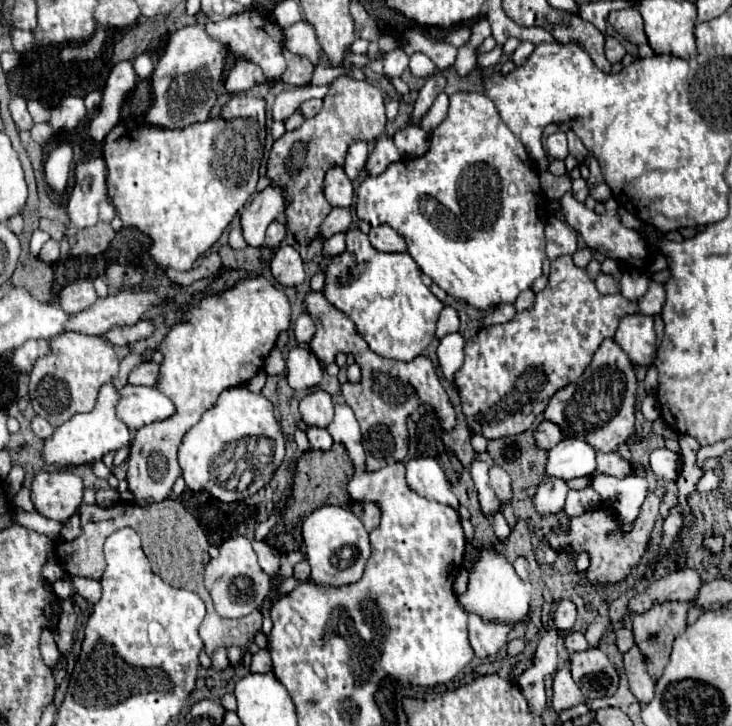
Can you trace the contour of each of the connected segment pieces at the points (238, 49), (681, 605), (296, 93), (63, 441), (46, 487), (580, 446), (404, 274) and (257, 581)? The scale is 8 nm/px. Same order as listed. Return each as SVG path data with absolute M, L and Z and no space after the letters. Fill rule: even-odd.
M252 11L252 13L242 13L236 15L228 21L212 22L208 21L208 17L203 13L196 14L197 21L206 21L206 31L214 39L222 41L224 45L228 45L236 57L242 59L250 59L256 65L262 65L262 71L268 77L278 77L284 73L286 69L286 61L282 55L282 31L278 25L274 25L274 19L270 17L270 13L260 13L260 11Z
M664 601L664 603L652 605L644 613L630 613L630 619L632 619L632 625L634 625L634 639L636 639L636 645L638 645L640 653L644 655L646 669L648 669L650 677L658 679L662 675L662 671L668 663L670 643L674 641L674 637L678 637L686 629L688 611L690 611L688 601Z
M306 85L306 87L286 89L286 91L276 95L276 101L274 101L274 107L272 107L272 115L278 121L286 121L304 101L308 101L308 99L324 99L326 91L328 91L328 85L322 85L322 87Z
M108 383L100 389L96 405L90 413L78 413L68 423L60 425L54 435L44 443L44 457L50 465L90 465L96 459L102 459L108 451L118 451L120 447L130 443L130 429L118 421L116 415L118 405L118 389Z
M68 471L38 473L32 481L32 501L40 515L56 521L72 517L82 503L82 479Z
M564 439L548 451L544 475L554 479L576 479L592 473L596 467L596 451L580 439Z
M360 229L346 231L346 251L328 261L322 295L354 321L374 353L400 361L422 355L436 335L436 321L444 309L422 283L422 273L408 253L376 251Z
M234 537L220 545L220 555L216 559L210 559L210 563L206 565L204 585L212 595L216 613L228 619L238 619L252 613L254 609L260 609L270 591L270 579L258 567L256 553L246 537Z

